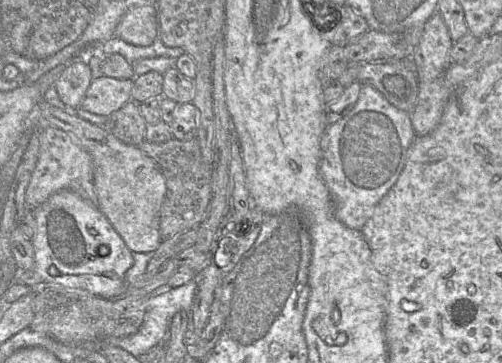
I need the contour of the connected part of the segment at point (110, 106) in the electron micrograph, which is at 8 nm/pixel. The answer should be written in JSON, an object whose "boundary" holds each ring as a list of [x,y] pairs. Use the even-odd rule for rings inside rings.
{"boundary":[[[94,78],[79,108],[96,115],[110,116],[132,100],[132,89],[132,79]]]}

